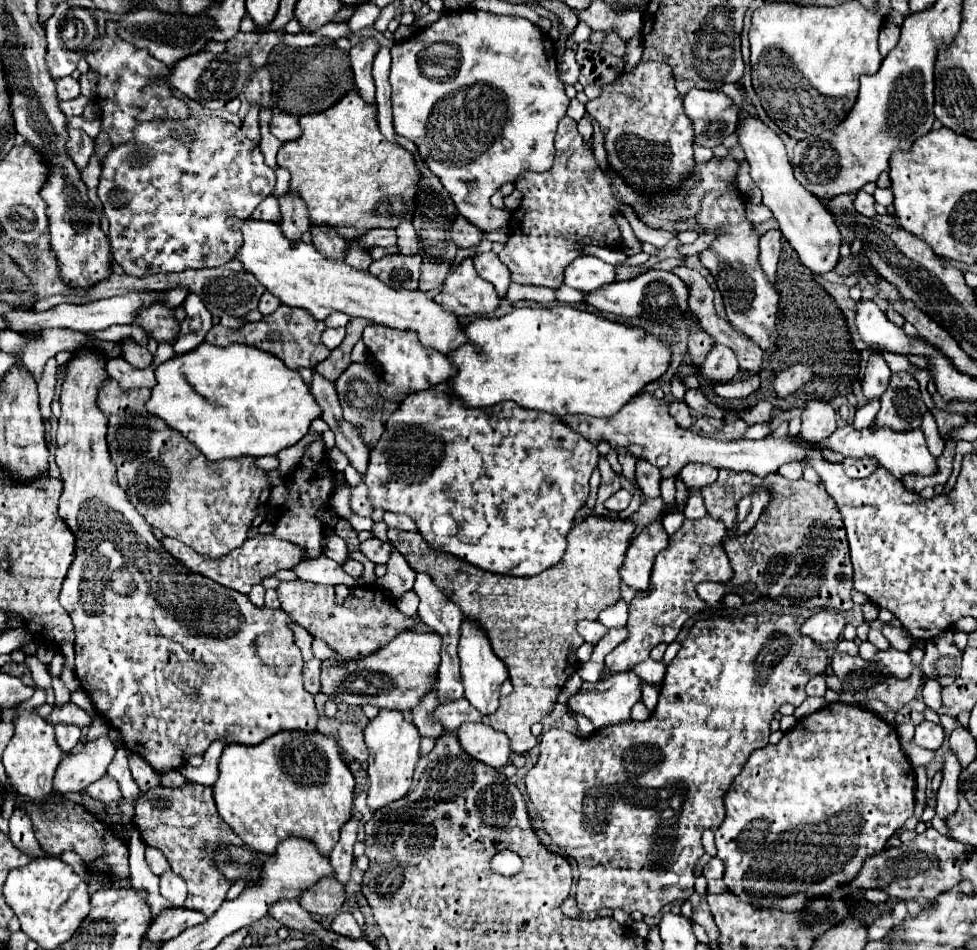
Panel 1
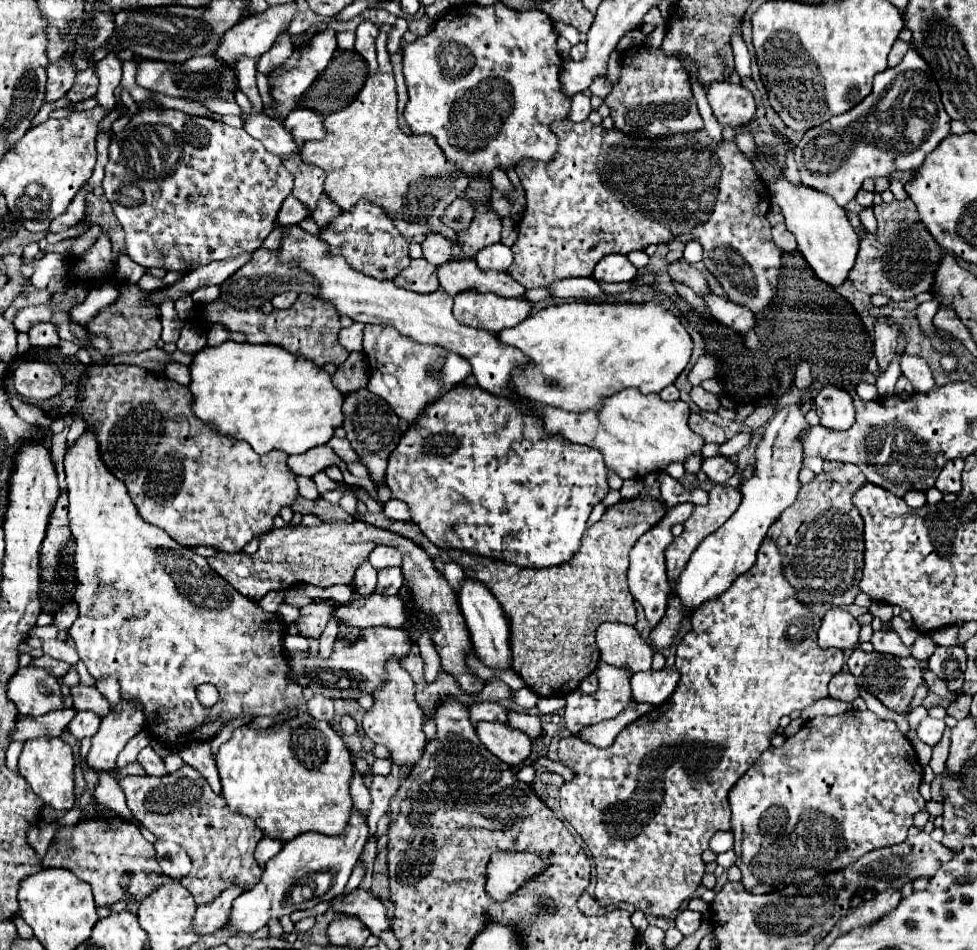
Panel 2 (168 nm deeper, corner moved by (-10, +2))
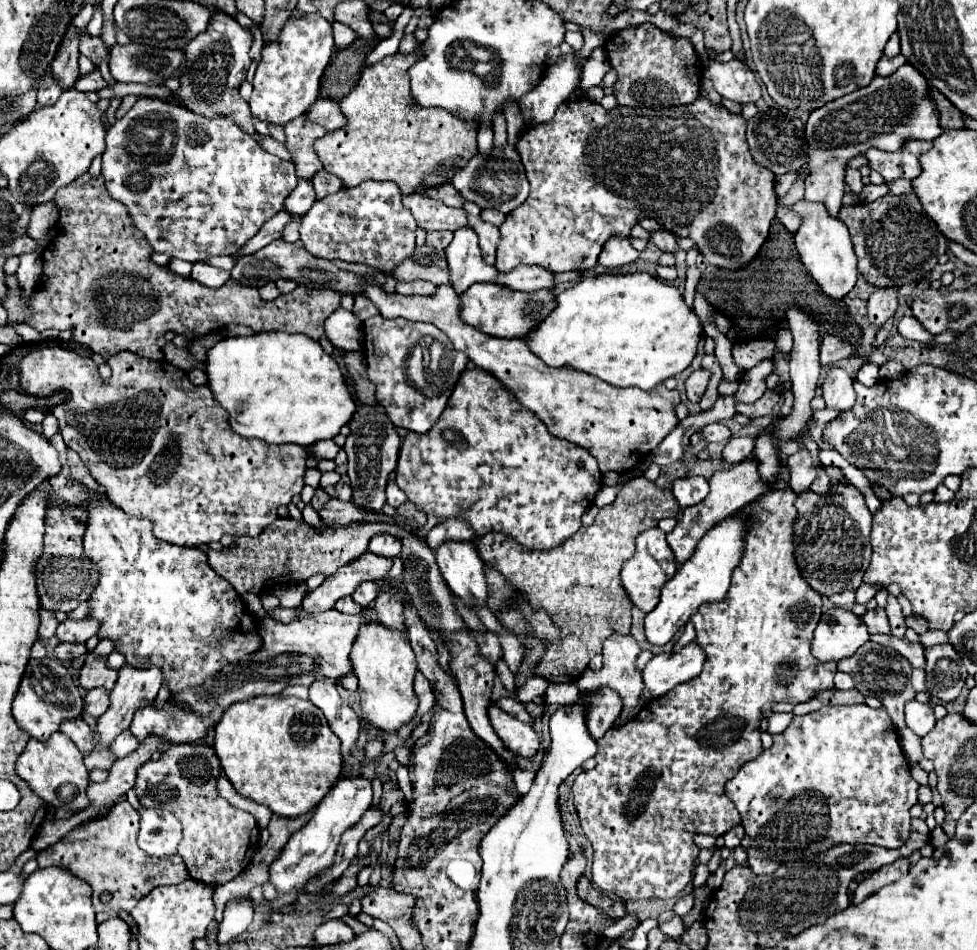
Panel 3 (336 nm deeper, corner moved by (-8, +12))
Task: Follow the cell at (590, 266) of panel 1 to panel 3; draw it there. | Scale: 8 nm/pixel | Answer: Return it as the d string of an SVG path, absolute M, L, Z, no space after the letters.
M612 236L606 240L606 244L598 256L598 264L614 270L614 268L620 268L620 266L634 262L636 258L638 258L638 250L632 246L630 238Z

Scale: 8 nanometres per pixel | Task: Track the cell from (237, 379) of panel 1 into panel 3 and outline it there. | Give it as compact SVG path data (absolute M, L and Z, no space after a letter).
M254 334L248 338L226 338L220 340L206 360L208 386L214 398L230 412L230 426L244 438L260 438L268 444L298 444L310 446L318 440L328 440L340 434L340 428L350 422L356 412L356 402L346 384L346 378L338 362L328 356L316 340L302 334Z

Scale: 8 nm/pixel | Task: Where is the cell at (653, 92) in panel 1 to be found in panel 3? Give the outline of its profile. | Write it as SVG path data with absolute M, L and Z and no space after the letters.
M646 22L612 34L604 48L612 68L618 72L618 80L614 84L618 104L680 106L698 98L702 68L690 38L674 36L672 32L664 32L652 22Z

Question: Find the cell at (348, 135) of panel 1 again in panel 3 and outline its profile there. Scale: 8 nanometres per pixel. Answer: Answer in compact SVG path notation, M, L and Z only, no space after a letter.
M420 48L410 54L392 54L380 60L378 64L366 68L356 84L356 88L340 102L342 112L348 118L348 124L338 132L328 132L322 140L316 142L318 158L324 164L324 170L336 174L344 180L344 186L358 186L364 180L390 180L398 184L402 194L420 192L424 186L438 186L450 182L454 172L478 152L476 134L478 124L474 120L460 120L442 108L422 108L410 94L410 76L408 68L424 56Z

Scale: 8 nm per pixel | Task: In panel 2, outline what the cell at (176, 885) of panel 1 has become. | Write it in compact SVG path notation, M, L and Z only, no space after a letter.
M158 840L154 848L156 848L156 858L160 862L162 872L168 874L172 880L182 882L192 870L192 862L188 854L178 844L166 842L166 840Z

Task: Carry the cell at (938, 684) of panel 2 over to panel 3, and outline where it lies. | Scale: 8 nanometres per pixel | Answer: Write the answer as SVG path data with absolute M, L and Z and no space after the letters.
M888 634L870 635L870 640L882 644L882 646L890 646L894 648L900 656L904 656L912 666L924 666L924 648L918 642L908 642L906 638L896 638L896 636L888 636Z

